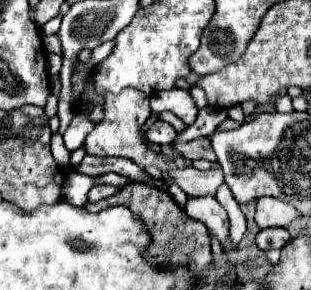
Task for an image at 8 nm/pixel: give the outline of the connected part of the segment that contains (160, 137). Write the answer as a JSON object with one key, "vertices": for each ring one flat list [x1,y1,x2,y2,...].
{"vertices":[[158,120,152,128,148,128,146,138,148,138,148,142,160,144,160,146,164,146,164,144,172,144,172,140,176,138,176,130,174,130,168,122]]}

